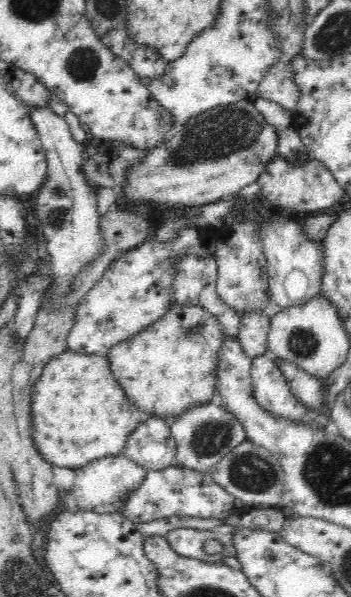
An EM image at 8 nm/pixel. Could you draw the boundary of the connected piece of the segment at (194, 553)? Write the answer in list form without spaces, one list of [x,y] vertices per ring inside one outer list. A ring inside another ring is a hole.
[[[223,527],[213,529],[197,530],[195,528],[176,528],[167,532],[166,539],[170,547],[181,556],[196,558],[197,560],[219,563],[228,556],[235,557],[236,550],[232,533]],[[208,540],[219,540],[224,546],[223,552],[219,554],[205,553],[205,542]]]

